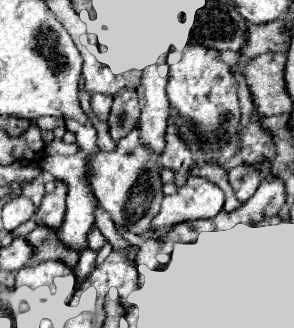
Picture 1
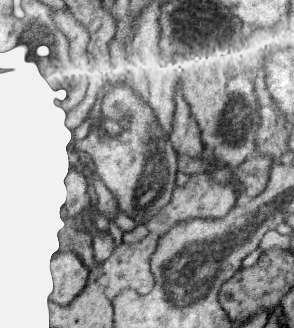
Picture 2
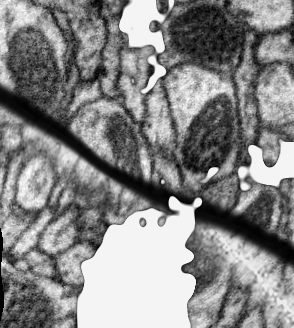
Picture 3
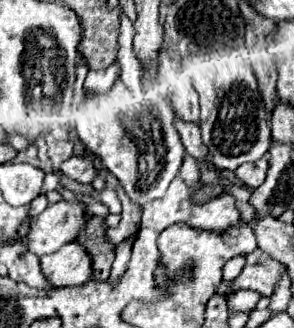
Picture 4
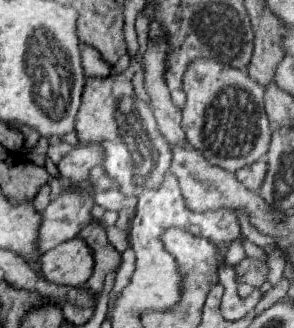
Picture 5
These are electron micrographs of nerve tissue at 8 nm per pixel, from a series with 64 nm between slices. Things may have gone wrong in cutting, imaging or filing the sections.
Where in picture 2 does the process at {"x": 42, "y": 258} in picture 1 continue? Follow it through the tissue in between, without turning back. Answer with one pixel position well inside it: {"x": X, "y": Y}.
{"x": 70, "y": 240}

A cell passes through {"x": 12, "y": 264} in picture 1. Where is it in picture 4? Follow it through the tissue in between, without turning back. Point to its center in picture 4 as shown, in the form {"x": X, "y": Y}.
{"x": 62, "y": 222}

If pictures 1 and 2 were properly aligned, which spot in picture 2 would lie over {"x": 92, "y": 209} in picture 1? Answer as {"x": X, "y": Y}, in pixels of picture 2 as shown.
{"x": 102, "y": 207}

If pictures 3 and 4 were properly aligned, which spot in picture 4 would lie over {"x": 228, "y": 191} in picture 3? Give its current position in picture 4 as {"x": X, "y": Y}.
{"x": 255, "y": 171}

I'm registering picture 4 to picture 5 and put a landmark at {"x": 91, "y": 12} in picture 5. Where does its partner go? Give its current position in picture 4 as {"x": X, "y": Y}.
{"x": 88, "y": 15}

